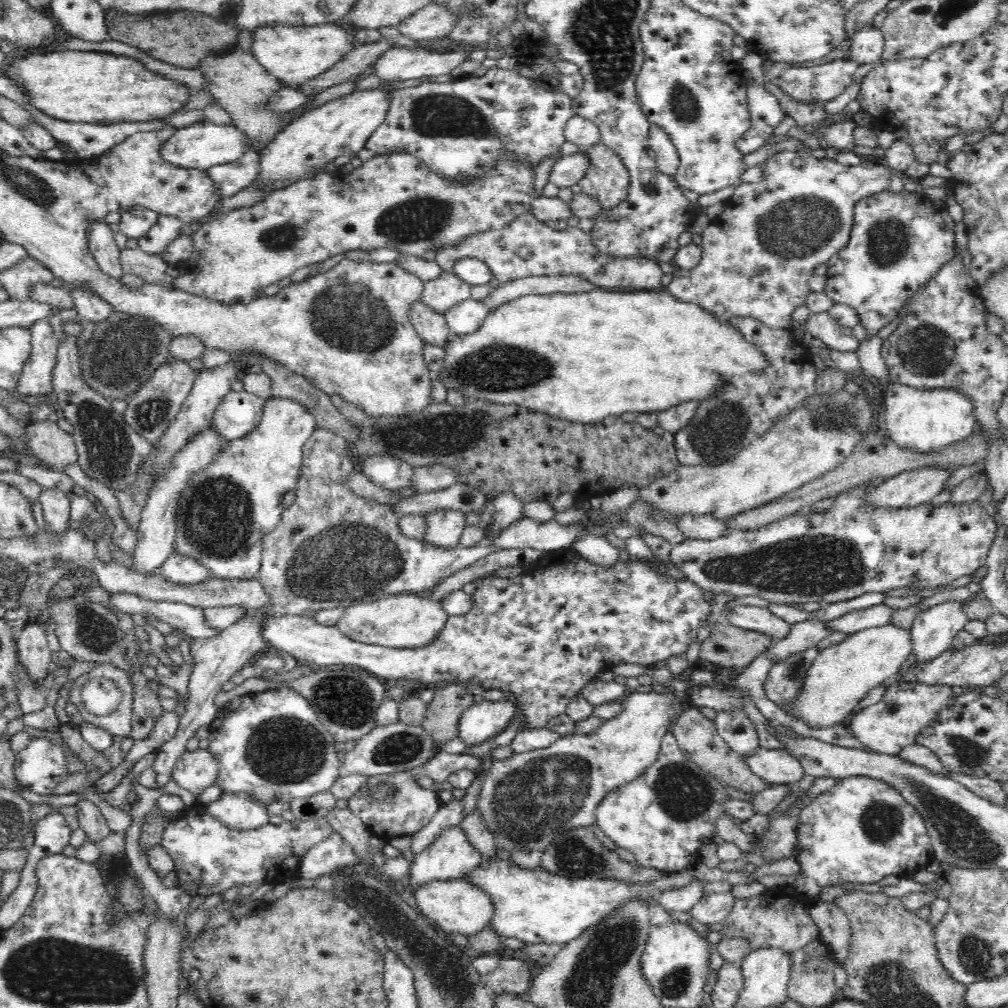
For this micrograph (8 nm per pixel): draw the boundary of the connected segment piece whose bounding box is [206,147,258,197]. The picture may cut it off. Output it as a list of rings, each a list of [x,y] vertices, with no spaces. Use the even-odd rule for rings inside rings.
[[[250,147],[236,162],[212,166],[206,170],[221,197],[232,196],[251,183],[257,173],[257,154]]]

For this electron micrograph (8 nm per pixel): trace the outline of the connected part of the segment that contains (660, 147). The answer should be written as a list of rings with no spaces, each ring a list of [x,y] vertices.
[[[651,124],[648,138],[660,172],[674,177],[680,166],[676,145],[658,124]]]

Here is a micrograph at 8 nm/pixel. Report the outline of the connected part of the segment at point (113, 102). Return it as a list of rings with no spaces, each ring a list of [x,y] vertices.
[[[49,50],[45,54],[32,54],[32,56],[26,56],[22,60],[18,60],[16,64],[10,66],[8,70],[8,77],[18,83],[24,91],[26,91],[26,97],[30,99],[30,103],[34,107],[42,110],[44,114],[57,120],[64,120],[65,122],[84,122],[93,123],[98,125],[109,126],[112,124],[119,124],[122,122],[149,122],[152,120],[162,120],[167,116],[172,116],[174,113],[178,113],[182,106],[186,106],[188,98],[194,93],[187,84],[181,83],[177,80],[166,78],[162,74],[151,71],[142,61],[135,60],[134,58],[127,58],[126,56],[118,56],[108,52],[76,52],[76,50]]]

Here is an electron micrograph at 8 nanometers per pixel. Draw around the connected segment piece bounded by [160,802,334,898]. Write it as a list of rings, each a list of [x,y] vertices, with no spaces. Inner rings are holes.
[[[195,802],[190,807],[183,808],[178,818],[168,821],[161,834],[160,844],[164,850],[168,851],[168,854],[172,855],[173,869],[177,876],[177,883],[174,887],[180,887],[184,893],[190,895],[190,898],[196,896],[207,898],[212,894],[222,894],[232,886],[240,886],[240,883],[258,890],[266,890],[290,878],[296,878],[303,856],[316,844],[322,843],[324,838],[332,834],[332,831],[334,830],[327,818],[314,821],[294,819],[283,821],[279,825],[268,823],[250,830],[230,828],[208,813],[205,805]]]

